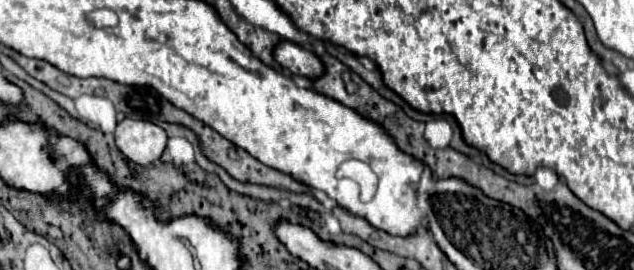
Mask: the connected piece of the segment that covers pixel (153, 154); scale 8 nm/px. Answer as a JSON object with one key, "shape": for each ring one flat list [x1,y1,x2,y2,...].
{"shape":[[123,119,115,129,117,149,137,165,151,165,161,157,167,143,167,133,151,121]]}

